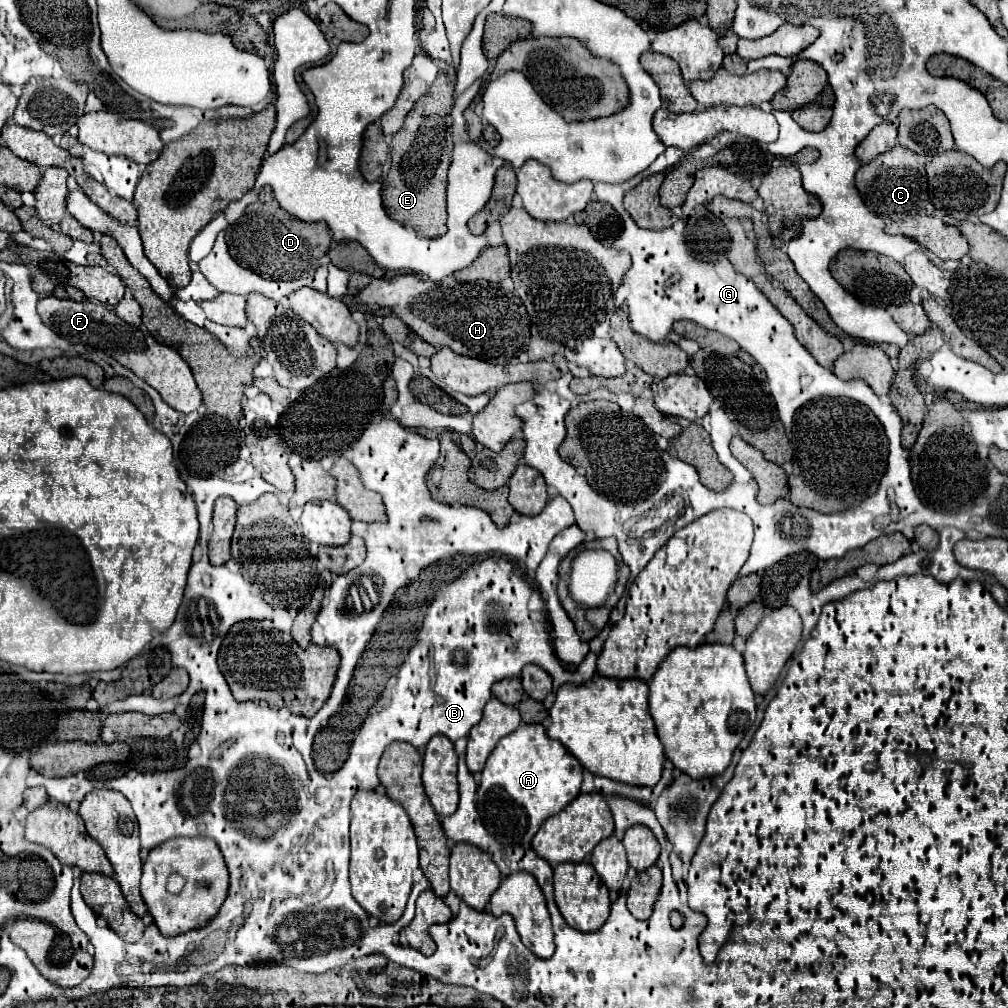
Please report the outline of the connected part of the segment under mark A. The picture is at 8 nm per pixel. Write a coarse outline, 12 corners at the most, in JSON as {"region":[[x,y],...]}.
{"region":[[521,723],[491,751],[477,811],[529,847],[579,795],[583,765]]}

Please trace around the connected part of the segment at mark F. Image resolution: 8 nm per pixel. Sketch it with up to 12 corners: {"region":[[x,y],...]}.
{"region":[[39,299],[43,323],[101,349],[173,409],[199,409],[187,361],[93,301]]}

